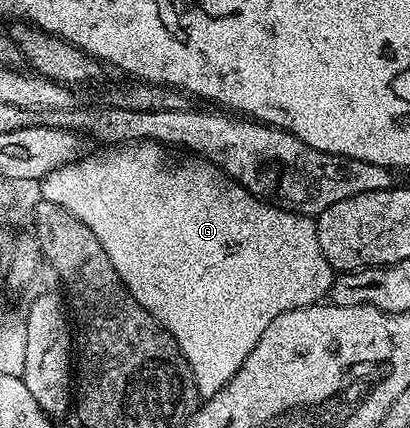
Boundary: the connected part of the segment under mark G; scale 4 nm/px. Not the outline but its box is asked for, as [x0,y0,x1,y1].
[40,141,336,399]

